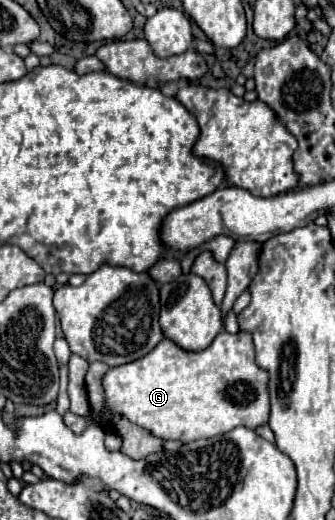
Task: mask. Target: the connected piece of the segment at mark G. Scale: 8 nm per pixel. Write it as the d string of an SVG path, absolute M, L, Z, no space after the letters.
M222 331L210 347L202 349L202 351L186 351L182 347L178 347L174 341L170 339L162 339L148 355L144 355L142 359L136 359L132 363L126 363L126 365L120 365L120 367L114 367L106 373L102 385L106 389L106 407L110 407L114 413L120 413L124 417L128 417L132 423L152 431L154 435L162 437L162 439L180 439L184 443L190 443L190 441L196 441L196 439L208 439L208 437L214 437L214 435L222 435L226 431L232 431L234 427L238 425L244 425L244 427L250 427L250 429L256 429L260 425L266 425L268 423L268 417L270 417L270 391L268 391L268 383L270 383L270 375L266 375L266 371L262 371L262 367L258 367L256 359L254 359L254 341L250 339L250 333L248 331L238 331L238 333L228 333L228 331Z

